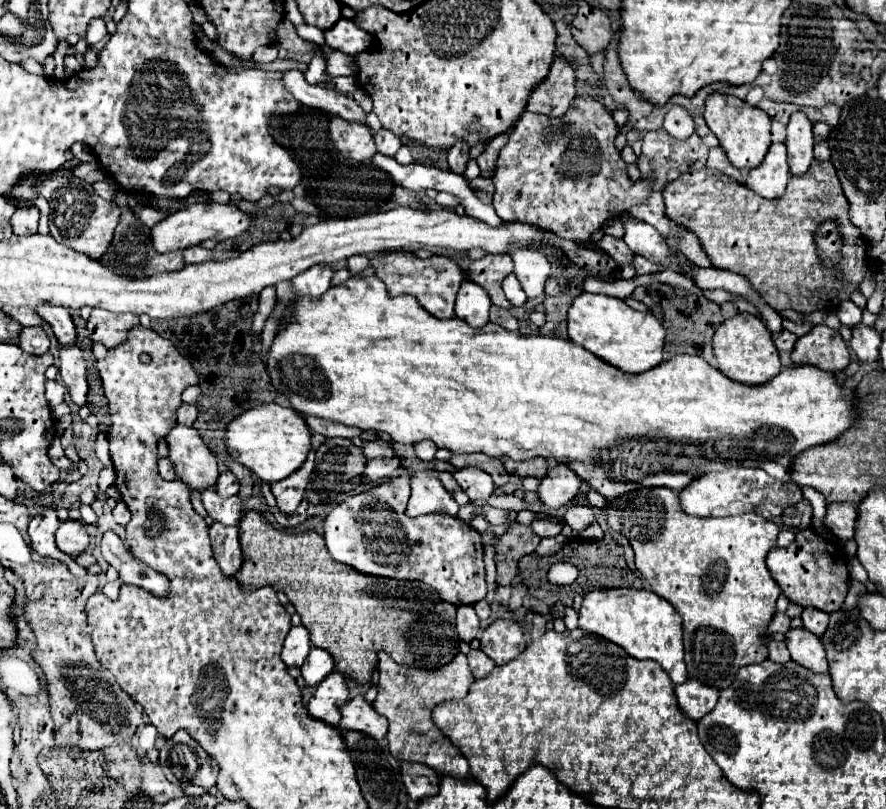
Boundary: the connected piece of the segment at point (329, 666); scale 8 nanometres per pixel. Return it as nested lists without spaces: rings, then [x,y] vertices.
[[[312,648],[300,670],[302,670],[302,678],[306,686],[316,686],[334,670],[334,662],[330,660],[326,650]]]

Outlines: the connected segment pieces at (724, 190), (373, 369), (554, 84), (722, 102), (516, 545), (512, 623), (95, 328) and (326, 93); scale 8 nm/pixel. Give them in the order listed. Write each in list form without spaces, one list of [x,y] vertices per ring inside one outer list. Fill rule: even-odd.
[[[814,160],[806,176],[792,176],[786,194],[778,200],[762,198],[730,176],[710,168],[688,168],[678,180],[664,186],[662,196],[666,218],[696,234],[712,266],[748,278],[752,288],[774,310],[792,308],[804,316],[816,310],[834,312],[840,302],[858,290],[868,272],[868,266],[864,266],[864,260],[870,264],[866,256],[868,246],[848,220],[848,200],[830,162]],[[828,218],[840,220],[844,248],[842,260],[834,268],[842,268],[844,282],[834,278],[834,268],[820,266],[814,248],[814,228]]]
[[[376,276],[350,278],[342,286],[332,286],[318,300],[310,300],[310,298],[298,300],[294,308],[294,320],[288,322],[286,328],[280,330],[274,338],[274,344],[268,354],[268,374],[274,388],[282,392],[290,400],[292,408],[300,412],[320,416],[330,422],[340,422],[346,426],[358,426],[360,430],[374,428],[376,432],[390,434],[394,442],[416,444],[420,440],[432,440],[438,448],[446,448],[454,454],[480,452],[492,458],[508,456],[512,460],[530,460],[536,456],[552,458],[558,464],[566,464],[570,470],[574,470],[574,474],[580,480],[588,482],[590,488],[594,488],[608,500],[624,496],[632,490],[652,488],[652,486],[682,490],[694,476],[700,476],[714,468],[738,468],[738,466],[790,468],[798,452],[836,440],[856,420],[854,396],[842,396],[842,384],[838,384],[836,376],[830,372],[822,372],[820,368],[814,368],[814,366],[786,368],[764,386],[738,384],[726,378],[722,372],[718,372],[718,368],[704,362],[700,356],[690,356],[690,354],[674,356],[672,360],[644,374],[626,374],[614,366],[604,364],[600,358],[594,358],[588,350],[584,350],[582,346],[576,346],[570,340],[548,338],[548,336],[524,336],[520,332],[508,332],[506,328],[496,326],[492,322],[476,330],[458,318],[438,320],[430,316],[424,308],[420,308],[420,304],[416,304],[412,296],[396,296],[396,298],[386,296],[386,286]]]
[[[556,56],[546,80],[538,84],[538,88],[534,88],[534,92],[530,94],[528,110],[554,118],[566,114],[572,100],[576,98],[574,84],[576,78],[572,66]]]
[[[710,94],[706,98],[706,110],[704,118],[708,128],[716,134],[720,148],[726,152],[730,164],[738,170],[752,170],[762,164],[768,148],[770,148],[770,118],[766,112],[734,98],[734,96],[722,96],[722,94]]]
[[[512,524],[508,530],[498,538],[494,550],[494,560],[498,566],[496,582],[500,586],[512,584],[514,576],[518,574],[518,560],[526,554],[532,554],[540,544],[540,536],[532,532],[530,526]]]
[[[496,620],[482,632],[482,652],[502,666],[524,652],[528,640],[516,620]]]
[[[94,308],[92,316],[88,320],[88,332],[94,342],[104,344],[106,348],[116,348],[122,342],[126,342],[128,332],[138,324],[138,316],[134,314],[122,314],[114,316],[106,310]]]
[[[300,70],[284,72],[284,84],[296,96],[296,100],[300,100],[304,106],[318,108],[328,114],[340,116],[342,120],[346,120],[350,124],[368,124],[366,112],[362,112],[362,108],[352,98],[348,98],[346,94],[340,94],[328,86],[322,86],[322,84],[310,86],[304,80],[304,74]]]

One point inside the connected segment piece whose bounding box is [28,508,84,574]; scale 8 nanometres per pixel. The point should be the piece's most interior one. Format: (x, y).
(41, 529)

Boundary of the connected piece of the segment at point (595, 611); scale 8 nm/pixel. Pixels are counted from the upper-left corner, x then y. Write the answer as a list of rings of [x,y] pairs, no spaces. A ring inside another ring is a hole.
[[[604,588],[592,590],[584,596],[578,612],[580,628],[622,646],[636,660],[656,660],[670,676],[672,684],[688,680],[684,664],[682,618],[666,600],[650,590],[632,588]]]

